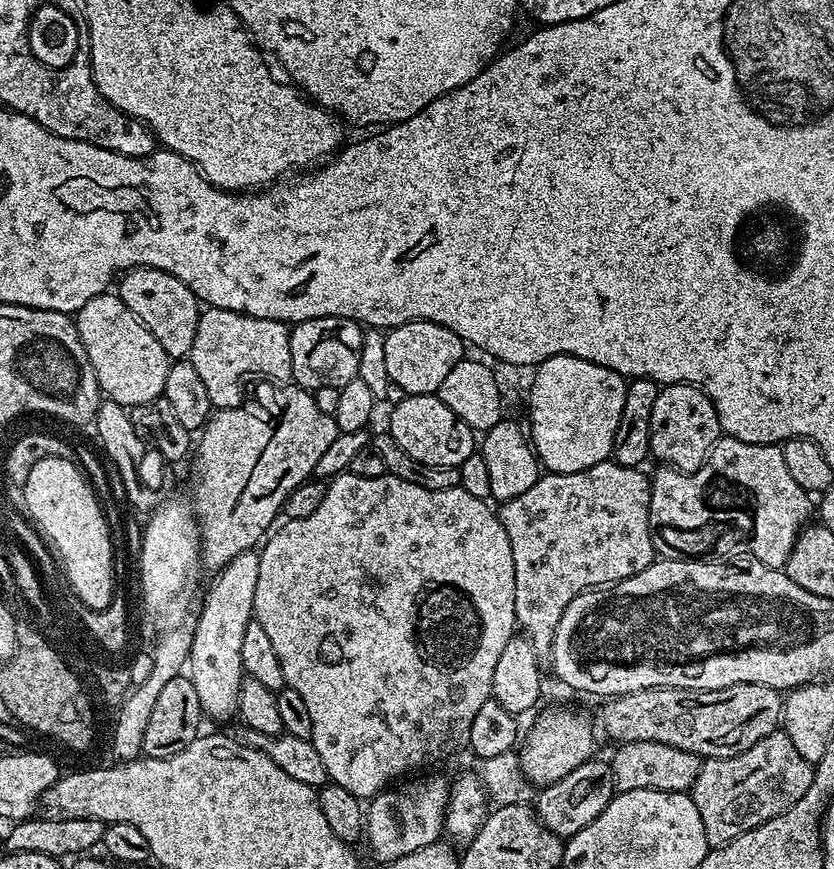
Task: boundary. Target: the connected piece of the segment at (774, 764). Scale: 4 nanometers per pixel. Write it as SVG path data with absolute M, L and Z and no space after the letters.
M782 730L766 734L762 742L754 742L750 750L742 750L730 758L708 758L701 763L698 778L694 778L690 795L694 806L698 806L698 814L702 814L702 826L706 826L706 838L712 848L721 848L734 838L738 838L746 830L754 830L754 826L762 826L762 822L770 822L778 814L790 810L806 790L810 790L813 765L798 754L794 742Z

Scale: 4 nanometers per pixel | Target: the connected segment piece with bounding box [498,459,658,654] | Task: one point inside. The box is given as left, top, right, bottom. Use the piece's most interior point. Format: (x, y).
(569, 532)

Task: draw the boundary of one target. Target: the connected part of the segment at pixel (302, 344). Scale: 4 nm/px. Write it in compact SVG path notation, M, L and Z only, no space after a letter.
M318 318L295 325L289 331L290 366L295 387L315 390L322 386L341 388L358 377L358 358L362 358L365 329L355 320Z

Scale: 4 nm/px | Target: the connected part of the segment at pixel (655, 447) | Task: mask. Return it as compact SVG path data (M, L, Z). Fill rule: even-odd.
M666 384L660 388L658 398L654 398L654 414L650 414L650 453L660 459L661 465L676 468L685 474L697 472L711 456L712 447L721 435L718 414L703 388L694 384Z

